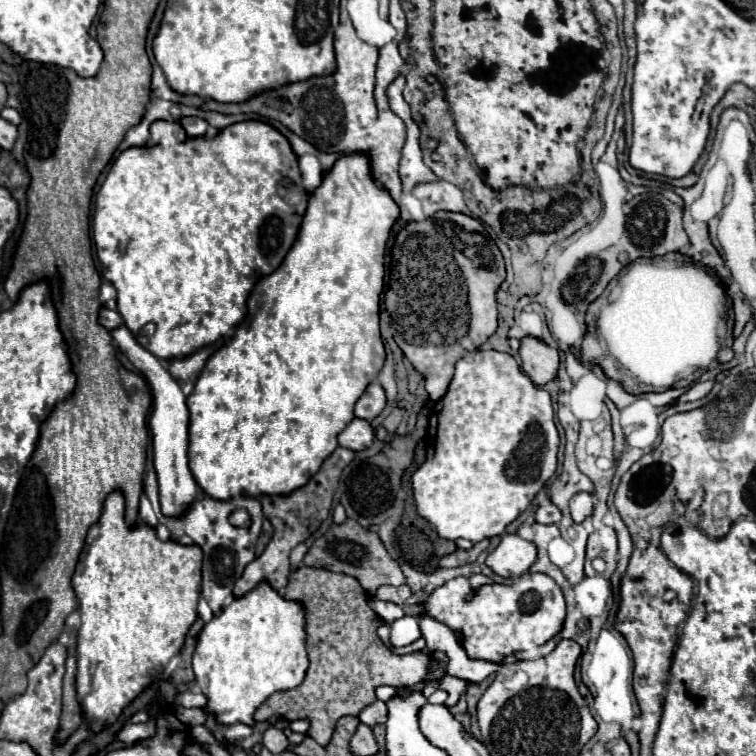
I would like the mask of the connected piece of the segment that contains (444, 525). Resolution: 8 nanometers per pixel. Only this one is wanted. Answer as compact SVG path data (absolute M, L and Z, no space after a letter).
M476 351L472 361L460 359L456 363L456 371L454 377L450 381L448 393L436 401L432 413L430 413L430 423L428 423L428 435L426 435L426 461L422 463L422 467L412 475L412 491L414 491L414 501L416 501L416 511L420 517L424 517L430 525L434 525L436 533L444 539L458 539L464 537L472 543L478 543L482 539L490 539L500 535L506 525L510 525L530 503L532 499L540 493L540 489L544 487L544 483L554 475L556 465L558 465L558 445L560 445L560 437L554 425L554 411L552 411L552 401L550 401L550 393L534 387L534 383L520 371L516 359L508 353L500 353L500 351Z

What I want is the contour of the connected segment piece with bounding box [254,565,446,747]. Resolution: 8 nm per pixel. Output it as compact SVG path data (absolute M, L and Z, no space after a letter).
M300 565L290 575L282 597L298 601L306 611L306 651L310 659L310 671L304 683L294 691L274 693L256 711L256 721L268 721L272 717L286 721L308 719L308 735L326 747L340 717L358 715L364 707L378 701L374 695L378 685L414 687L428 679L442 679L446 675L446 667L430 661L426 651L394 655L384 647L376 635L378 627L384 625L384 619L370 607L370 595L350 575Z

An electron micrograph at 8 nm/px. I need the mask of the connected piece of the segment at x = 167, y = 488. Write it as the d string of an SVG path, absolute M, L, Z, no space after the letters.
M120 325L110 331L114 343L118 349L132 361L132 365L146 377L152 395L152 415L150 415L150 429L152 429L152 441L154 441L154 467L158 473L160 483L160 505L162 513L166 517L182 517L200 497L202 491L194 483L194 477L188 469L188 411L186 411L186 397L178 385L178 381L162 367L160 359L148 353L144 347L136 343L130 329L126 325Z

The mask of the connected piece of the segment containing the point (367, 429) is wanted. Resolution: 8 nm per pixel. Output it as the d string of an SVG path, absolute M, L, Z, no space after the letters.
M352 419L350 425L338 435L338 445L350 451L362 451L372 445L374 429L364 419Z

